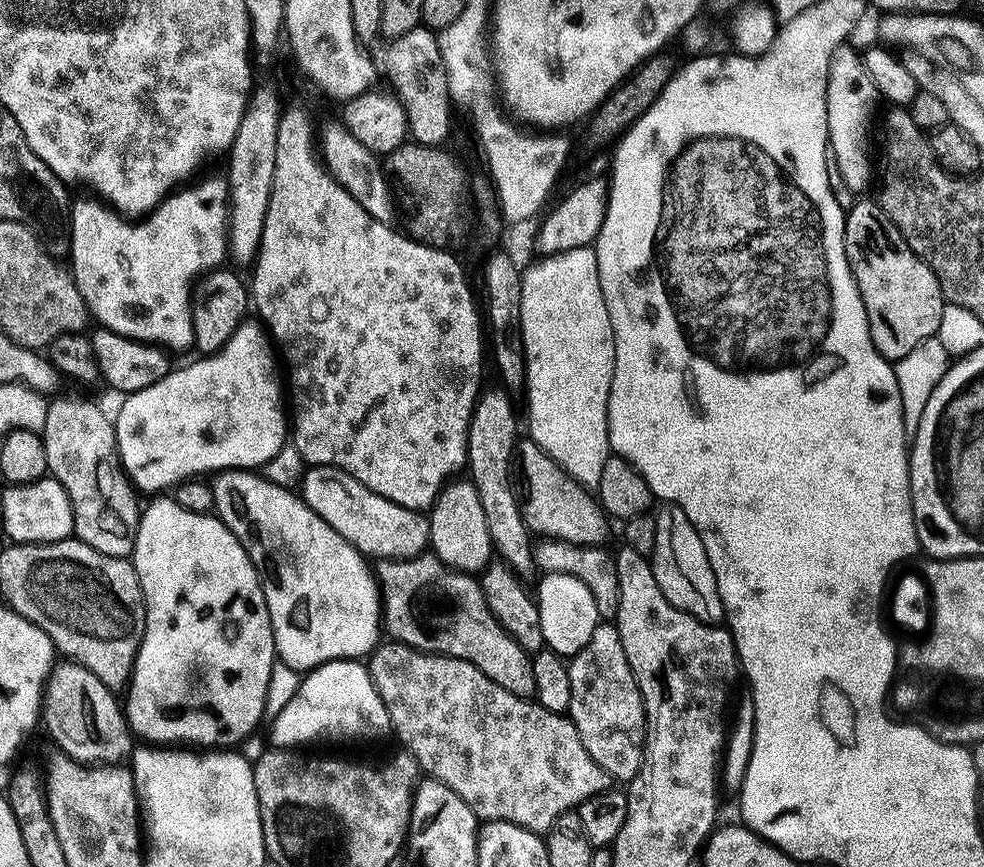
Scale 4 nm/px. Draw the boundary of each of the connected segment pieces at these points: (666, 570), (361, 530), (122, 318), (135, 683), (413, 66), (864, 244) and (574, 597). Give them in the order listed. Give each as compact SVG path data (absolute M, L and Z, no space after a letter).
M675 506L661 507L656 516L658 526L658 546L652 555L654 578L658 578L658 586L662 594L678 610L698 618L709 626L720 626L726 617L722 606L722 594L718 594L718 578L714 574L714 566L710 566L710 554L706 554L706 546L690 518Z
M311 467L300 482L300 496L327 525L367 559L376 558L378 562L408 560L429 549L431 524L425 513L410 511L374 494L362 482L336 467Z
M227 179L204 180L201 184L197 182L189 183L172 193L168 199L163 200L156 208L156 211L143 217L139 222L133 222L125 218L119 212L113 210L109 205L101 202L99 199L79 200L73 203L70 209L70 232L72 228L72 264L70 271L76 278L76 285L82 294L82 298L88 303L88 311L100 323L101 329L113 332L119 336L125 336L131 340L141 340L143 344L155 344L157 348L171 350L173 353L184 352L189 347L195 345L194 322L192 321L194 299L192 300L192 283L199 278L203 272L212 274L225 267L224 259L228 260L230 256L230 197L229 182Z
M156 498L152 505L143 509L140 517L140 529L136 535L136 550L134 563L140 585L144 591L144 605L148 607L144 641L136 664L132 668L132 679L126 689L126 723L141 741L152 746L195 746L200 750L236 750L244 744L260 728L260 723L266 720L267 692L271 675L278 663L276 652L274 626L271 624L270 610L267 608L267 598L264 593L264 583L254 562L246 554L242 542L215 515L203 516L190 514L190 510L182 510L174 498Z
M421 26L389 48L392 49L388 52L388 76L392 79L395 95L404 103L411 139L427 148L444 148L452 136L454 101L439 35Z
M864 200L846 212L844 221L844 237L846 238L846 254L856 279L858 290L862 294L862 302L866 306L866 314L870 322L870 334L878 354L890 362L906 358L922 346L928 339L935 337L942 326L942 314L946 307L944 291L934 274L934 270L902 238L898 226L890 222L888 215L881 210L879 203Z
M552 573L543 575L541 580L538 590L536 589L536 597L539 612L542 614L545 645L549 651L556 652L559 656L577 656L589 644L594 631L602 622L592 591L572 575Z

